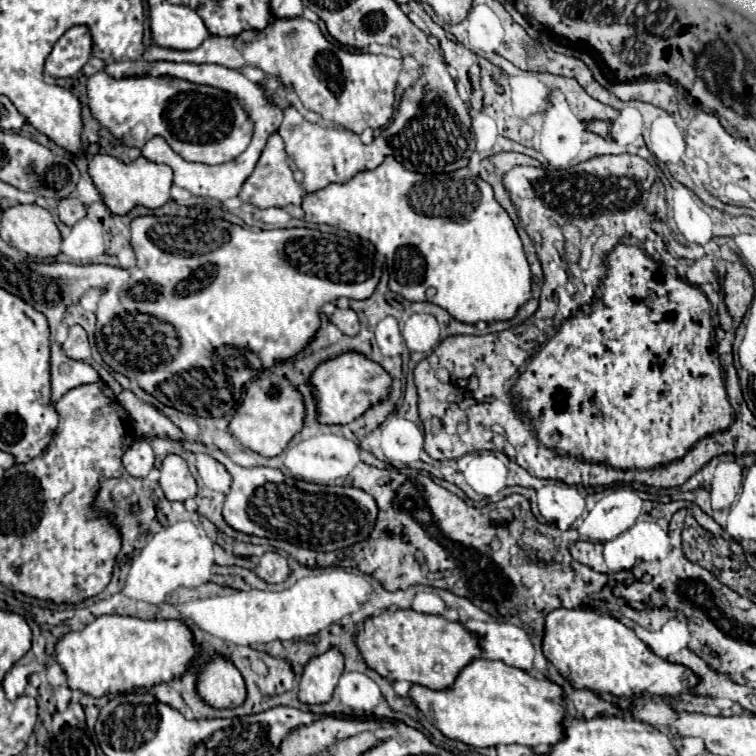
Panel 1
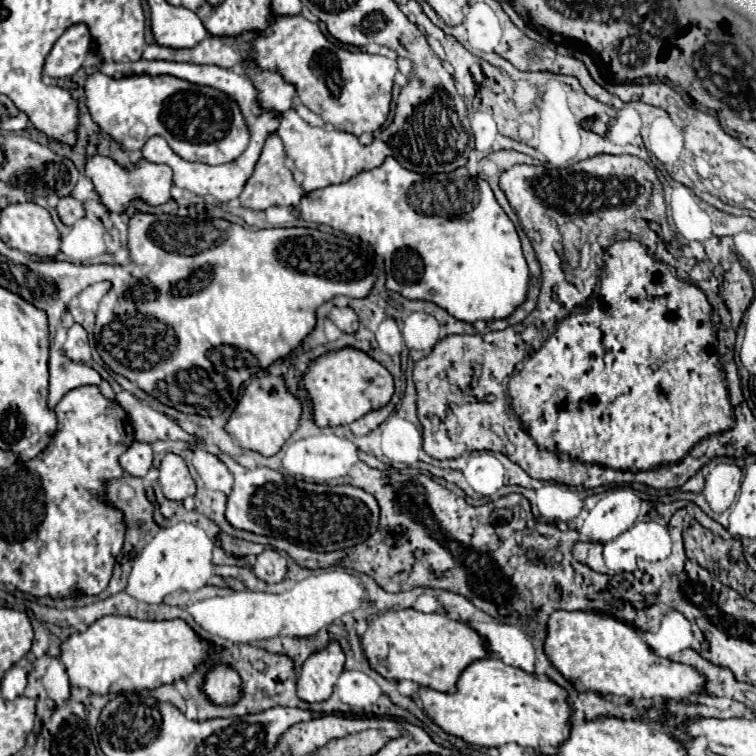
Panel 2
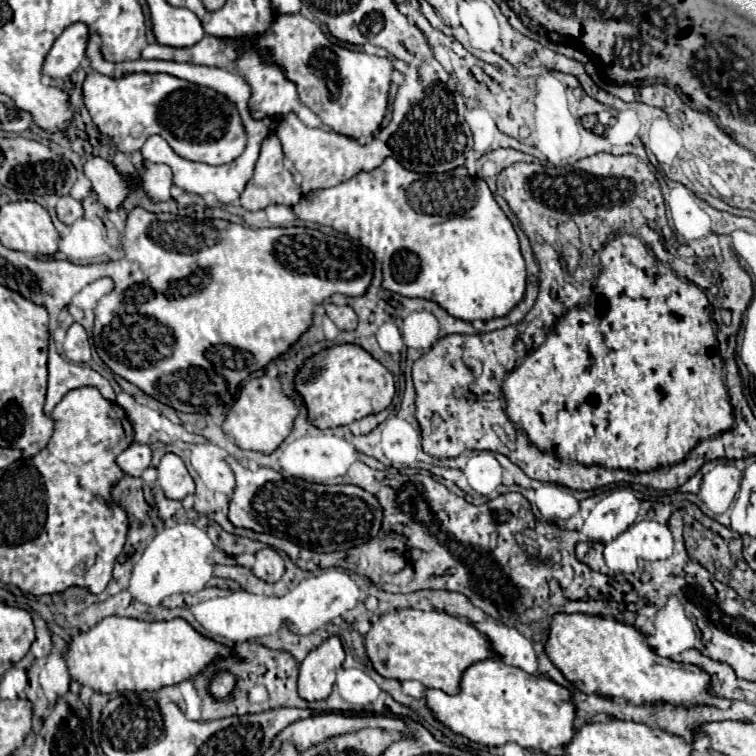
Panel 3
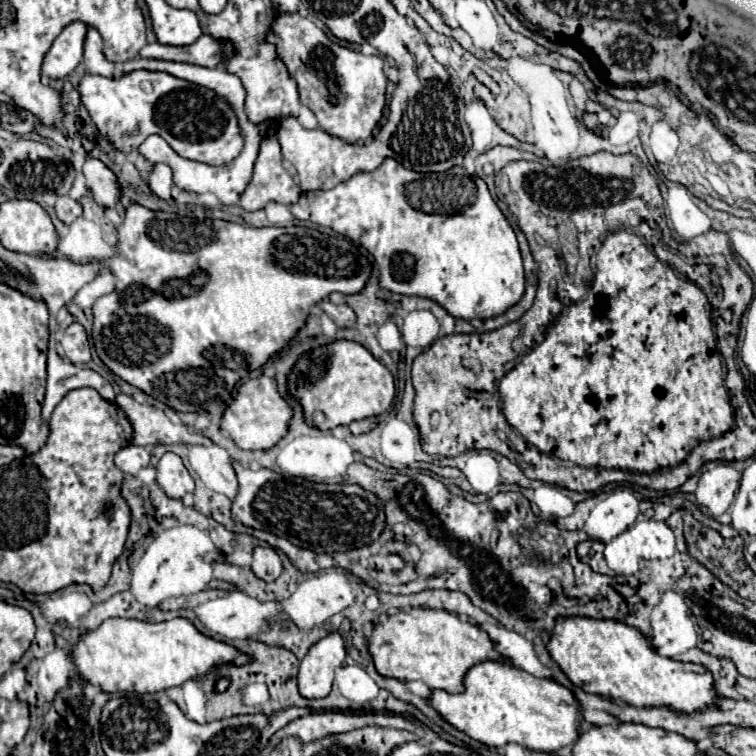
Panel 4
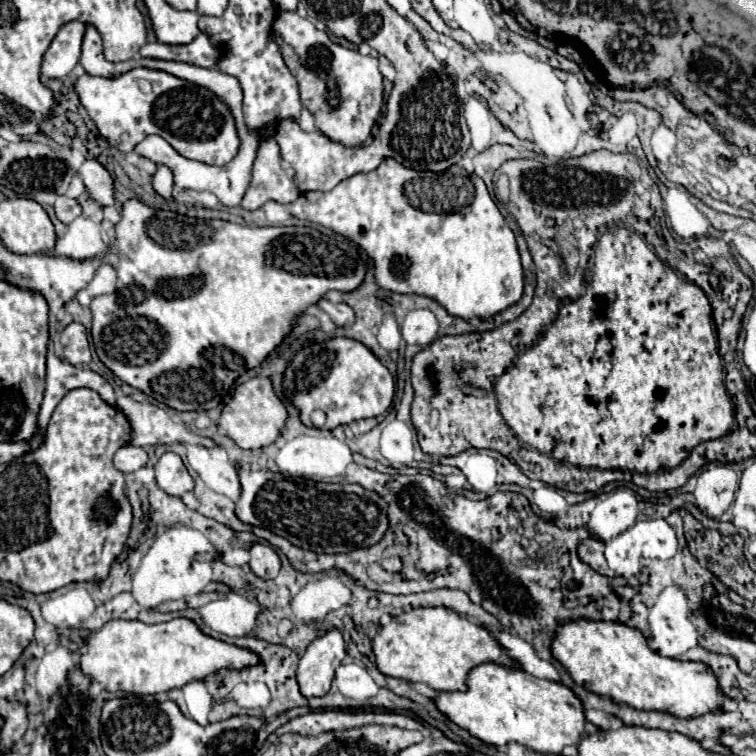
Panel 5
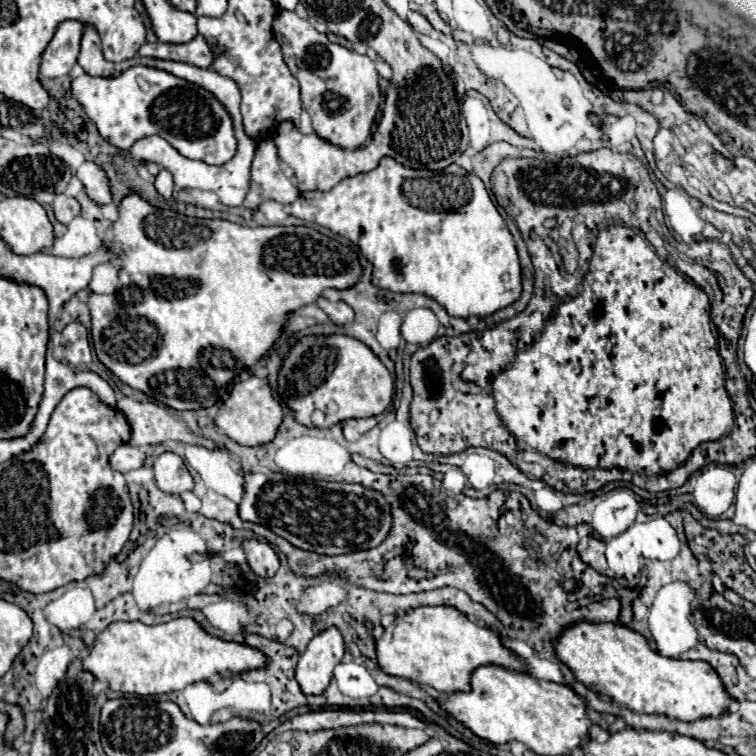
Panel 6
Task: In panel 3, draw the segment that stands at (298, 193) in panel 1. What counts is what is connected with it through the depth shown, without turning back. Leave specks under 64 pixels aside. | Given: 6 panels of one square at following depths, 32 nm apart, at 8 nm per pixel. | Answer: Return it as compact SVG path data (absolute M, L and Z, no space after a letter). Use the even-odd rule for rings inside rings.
M270 134L264 142L262 142L262 152L260 158L256 162L254 168L254 176L248 180L242 196L240 196L240 204L246 210L264 210L270 204L282 204L282 206L294 206L298 204L302 198L302 190L300 186L296 186L292 174L284 168L284 152L282 152L282 144L278 140L278 136Z

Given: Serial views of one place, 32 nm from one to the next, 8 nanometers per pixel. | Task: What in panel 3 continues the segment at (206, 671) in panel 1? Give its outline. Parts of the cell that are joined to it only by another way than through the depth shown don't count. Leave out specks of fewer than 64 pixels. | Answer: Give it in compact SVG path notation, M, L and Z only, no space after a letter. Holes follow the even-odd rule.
M220 670L216 672L212 678L210 678L210 684L208 684L208 690L210 694L216 698L216 700L222 700L222 698L228 698L236 688L236 676L230 674L228 670Z

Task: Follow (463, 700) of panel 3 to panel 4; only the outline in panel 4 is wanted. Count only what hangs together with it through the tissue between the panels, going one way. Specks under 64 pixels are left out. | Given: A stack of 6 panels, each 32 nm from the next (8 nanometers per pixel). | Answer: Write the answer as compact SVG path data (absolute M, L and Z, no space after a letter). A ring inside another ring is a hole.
M500 660L474 664L464 676L462 694L432 690L430 706L456 730L496 748L516 742L528 750L554 752L574 744L580 730L580 708L568 688L550 678L536 678Z

